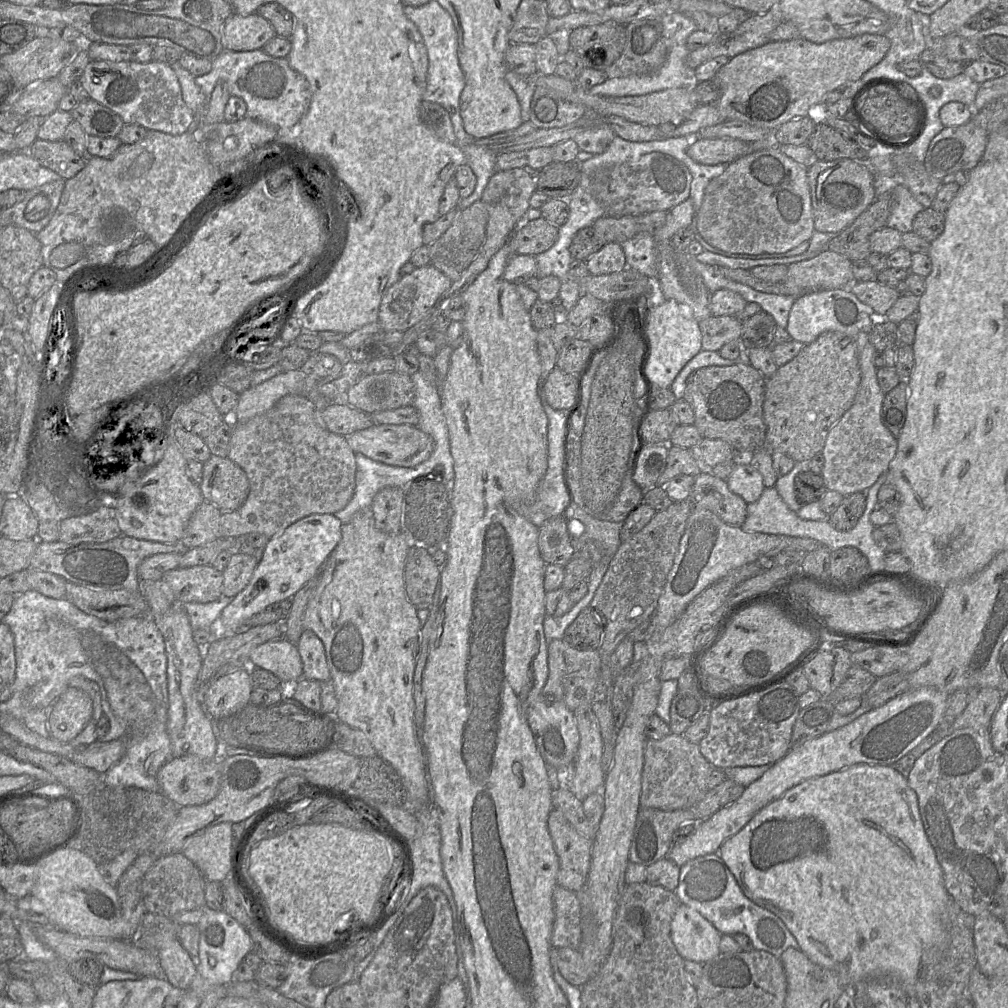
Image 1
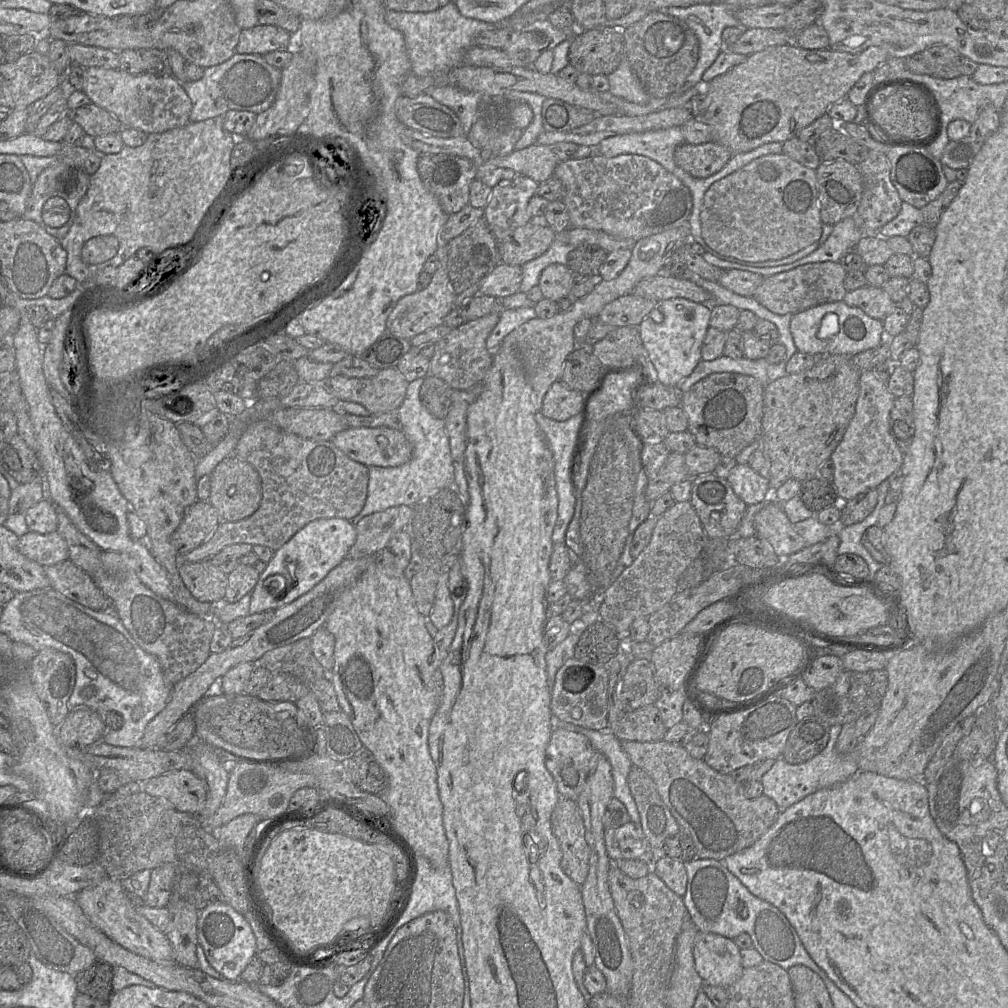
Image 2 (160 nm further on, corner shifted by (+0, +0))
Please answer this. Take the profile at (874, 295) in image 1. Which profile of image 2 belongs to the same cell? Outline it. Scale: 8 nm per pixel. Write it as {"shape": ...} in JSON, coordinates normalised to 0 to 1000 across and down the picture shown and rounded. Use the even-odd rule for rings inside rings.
{"shape":[[[859,283],[841,289],[836,299],[845,305],[851,305],[861,313],[877,317],[890,305],[876,286]]]}

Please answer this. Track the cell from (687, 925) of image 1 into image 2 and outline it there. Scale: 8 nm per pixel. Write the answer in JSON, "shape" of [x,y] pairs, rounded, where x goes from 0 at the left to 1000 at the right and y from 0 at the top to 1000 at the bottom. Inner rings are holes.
{"shape":[[[692,924],[688,940],[690,963],[698,975],[723,980],[738,962],[734,943],[728,933]]]}

